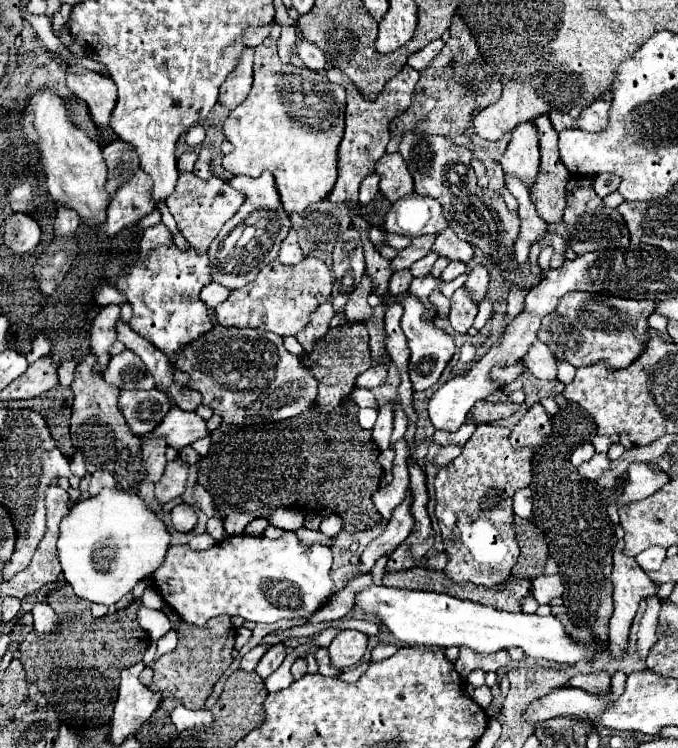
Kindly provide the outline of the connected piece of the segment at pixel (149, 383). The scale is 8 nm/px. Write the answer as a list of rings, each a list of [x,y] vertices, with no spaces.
[[[124,350],[118,356],[112,356],[110,368],[106,370],[106,376],[102,376],[106,384],[120,388],[120,390],[152,390],[154,378],[150,376],[150,372],[146,372],[146,364],[142,364],[142,360],[138,356],[134,356],[134,352]]]

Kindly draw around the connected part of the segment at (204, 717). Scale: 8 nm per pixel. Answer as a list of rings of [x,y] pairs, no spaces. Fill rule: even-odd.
[[[176,702],[176,706],[170,710],[170,718],[178,732],[186,728],[206,728],[212,724],[210,712],[190,712],[182,702]]]

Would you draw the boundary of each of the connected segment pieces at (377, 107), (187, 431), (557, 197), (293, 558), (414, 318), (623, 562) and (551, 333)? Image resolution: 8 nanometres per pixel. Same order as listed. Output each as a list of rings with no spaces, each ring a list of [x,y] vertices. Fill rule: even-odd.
[[[404,66],[392,80],[386,82],[386,86],[380,90],[376,100],[364,98],[364,94],[358,90],[358,86],[338,68],[330,68],[328,78],[330,78],[330,82],[342,84],[346,88],[346,130],[344,130],[342,142],[338,146],[338,180],[328,198],[332,202],[358,202],[356,198],[358,198],[360,182],[368,174],[374,172],[376,160],[386,152],[386,144],[390,140],[388,124],[394,116],[402,114],[410,106],[412,92],[414,92],[414,86],[416,86],[420,74],[412,66]]]
[[[178,406],[170,408],[170,412],[166,414],[166,418],[158,424],[158,428],[154,428],[152,432],[138,436],[140,442],[144,444],[146,440],[166,440],[168,446],[182,450],[184,446],[192,444],[194,440],[206,436],[206,422],[196,414],[196,412],[184,412]]]
[[[540,114],[532,120],[540,138],[540,174],[530,188],[530,198],[536,206],[538,216],[546,222],[562,222],[562,212],[566,208],[566,182],[570,172],[566,172],[558,154],[558,134],[554,132],[548,114]]]
[[[286,530],[280,538],[272,540],[262,536],[226,536],[220,544],[208,550],[190,550],[188,546],[170,546],[164,564],[150,576],[154,588],[162,594],[162,598],[178,612],[184,622],[194,626],[206,624],[210,618],[228,614],[242,616],[252,622],[276,622],[280,618],[310,618],[334,592],[334,584],[330,580],[332,566],[332,550],[324,544],[306,546],[298,540],[296,532]]]
[[[406,290],[406,292],[398,294],[398,298],[400,298],[400,304],[404,306],[402,330],[408,340],[408,348],[410,348],[410,380],[412,380],[414,390],[428,390],[440,378],[440,374],[442,374],[444,366],[448,364],[448,360],[452,358],[456,346],[446,332],[422,322],[422,304],[416,298],[416,294]]]
[[[620,540],[616,550],[614,550],[614,570],[612,570],[612,584],[614,584],[614,614],[610,618],[610,650],[612,650],[612,656],[620,656],[626,650],[628,630],[630,630],[630,624],[636,616],[638,604],[646,596],[656,594],[656,586],[658,586],[656,582],[652,582],[646,576],[646,572],[636,564],[634,558],[624,556],[622,546],[624,546],[624,540]]]
[[[568,292],[560,298],[558,308],[550,312],[546,318],[542,318],[542,328],[538,330],[540,342],[544,342],[550,352],[556,358],[568,360],[572,366],[592,364],[594,360],[606,360],[608,368],[626,368],[626,364],[632,364],[638,358],[638,352],[642,348],[642,340],[648,332],[648,316],[654,312],[654,302],[646,300],[624,300],[616,296],[604,296],[604,294],[590,294],[590,292]]]

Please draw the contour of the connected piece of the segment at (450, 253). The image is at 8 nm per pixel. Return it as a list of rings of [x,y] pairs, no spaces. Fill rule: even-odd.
[[[450,228],[442,230],[436,236],[436,242],[432,246],[440,256],[446,256],[450,260],[460,260],[460,262],[468,262],[472,258],[472,248],[468,242],[460,240]]]

